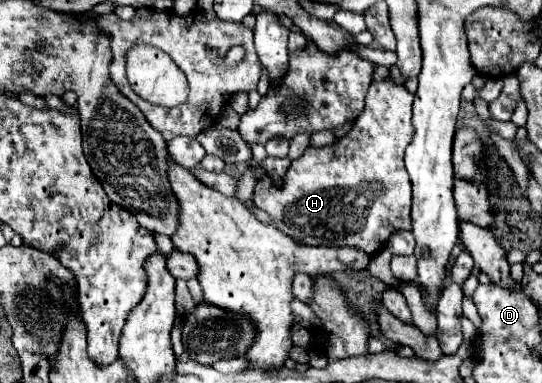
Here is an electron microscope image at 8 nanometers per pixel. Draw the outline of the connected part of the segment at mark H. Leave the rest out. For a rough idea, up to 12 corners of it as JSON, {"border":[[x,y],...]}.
{"border":[[373,82],[259,210],[303,244],[381,252],[411,230],[413,94]]}

